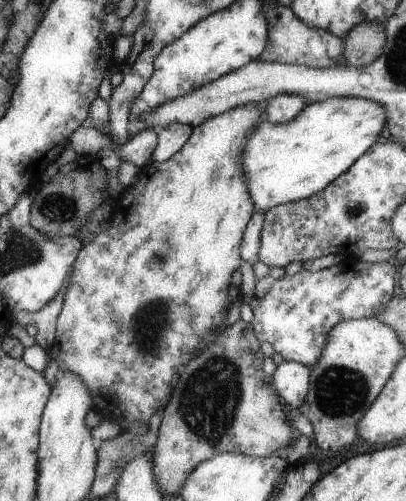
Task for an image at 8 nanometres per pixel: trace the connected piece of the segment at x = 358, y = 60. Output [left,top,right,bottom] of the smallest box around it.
[343,22,387,66]

